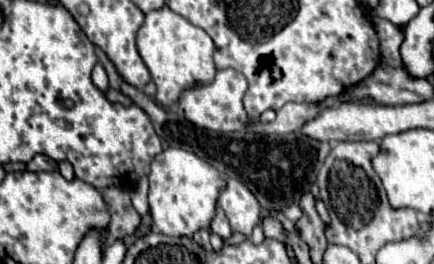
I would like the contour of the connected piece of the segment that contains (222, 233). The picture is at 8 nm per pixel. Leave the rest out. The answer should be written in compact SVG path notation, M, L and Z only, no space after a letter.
M218 208L218 212L216 212L216 218L212 220L212 226L210 226L210 230L212 230L214 234L218 234L218 236L220 236L222 240L230 238L232 230L230 230L230 224L228 224L228 218L224 216L224 210L222 210L222 208Z

